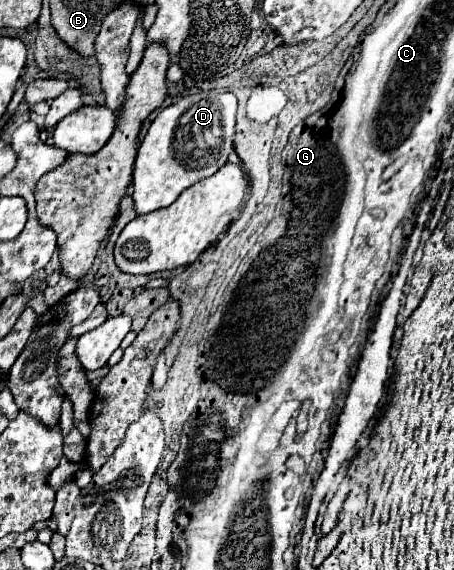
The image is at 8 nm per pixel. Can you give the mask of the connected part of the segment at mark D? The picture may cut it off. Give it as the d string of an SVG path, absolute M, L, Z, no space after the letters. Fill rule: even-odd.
M199 91L193 95L187 95L179 99L177 103L165 107L155 121L149 125L145 139L141 141L135 157L133 167L133 181L131 181L131 199L135 205L135 211L139 215L157 211L161 207L169 207L181 191L191 187L193 183L211 177L221 165L227 163L227 155L233 151L233 133L235 133L235 109L237 99L233 93L207 93Z

